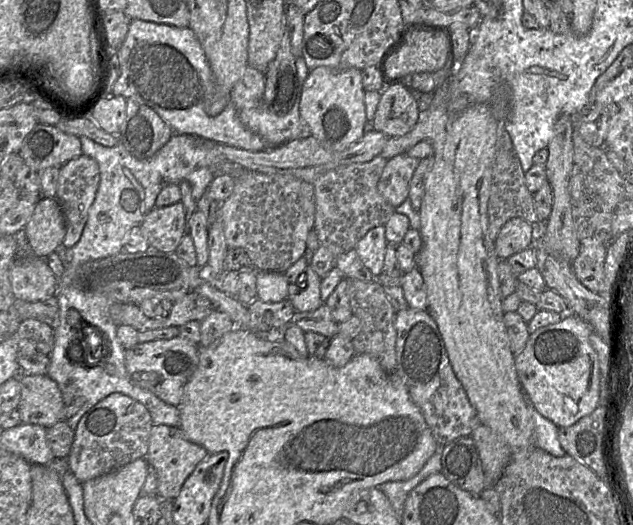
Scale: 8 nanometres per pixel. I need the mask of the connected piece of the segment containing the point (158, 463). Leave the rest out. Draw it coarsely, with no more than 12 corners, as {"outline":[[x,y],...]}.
{"outline":[[154,425],[145,460],[175,499],[208,455],[179,427]]}

